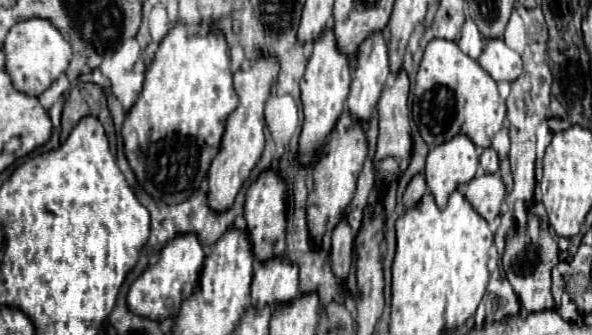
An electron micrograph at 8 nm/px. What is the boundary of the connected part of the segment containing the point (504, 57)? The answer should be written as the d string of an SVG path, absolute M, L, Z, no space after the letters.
M501 38L489 40L487 48L483 50L483 54L479 58L479 64L497 82L499 80L513 82L523 72L521 56L517 52L513 52Z

